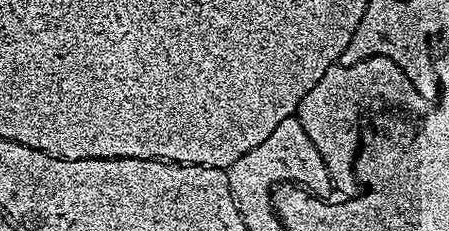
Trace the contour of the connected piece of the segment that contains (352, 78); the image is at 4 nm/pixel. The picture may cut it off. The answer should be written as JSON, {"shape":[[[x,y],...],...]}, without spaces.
{"shape":[[[374,55],[356,64],[335,63],[318,78],[313,90],[302,98],[297,115],[302,128],[320,152],[331,178],[333,191],[344,198],[355,199],[360,186],[355,177],[356,155],[362,143],[360,120],[366,107],[376,102],[398,106],[406,110],[423,111],[426,101],[416,92],[410,78],[394,59]]]}

